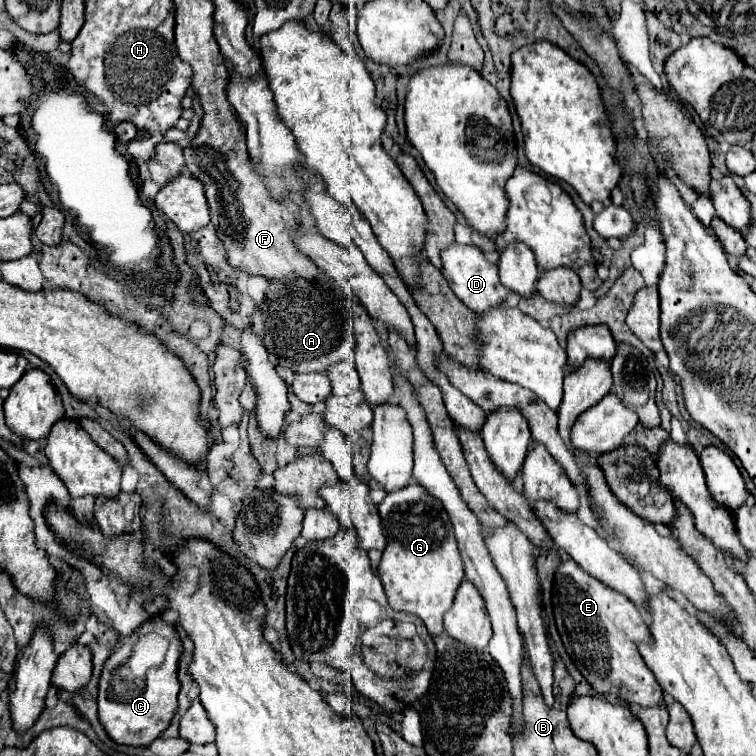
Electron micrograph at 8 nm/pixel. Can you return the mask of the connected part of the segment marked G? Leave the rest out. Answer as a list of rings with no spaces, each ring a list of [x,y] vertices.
[[[416,484],[388,492],[378,510],[388,536],[384,556],[378,564],[378,576],[388,596],[388,606],[396,612],[420,616],[428,634],[432,638],[440,636],[444,632],[442,616],[452,606],[456,588],[464,578],[462,558],[448,512],[438,498]]]

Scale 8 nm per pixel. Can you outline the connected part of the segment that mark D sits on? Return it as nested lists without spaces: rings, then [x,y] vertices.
[[[450,244],[446,246],[442,252],[442,274],[446,278],[446,282],[450,284],[452,292],[470,308],[476,312],[484,312],[492,306],[498,306],[504,302],[506,294],[510,292],[508,288],[504,288],[498,280],[498,268],[494,264],[490,264],[484,254],[476,248],[476,246],[464,246],[464,244]]]

